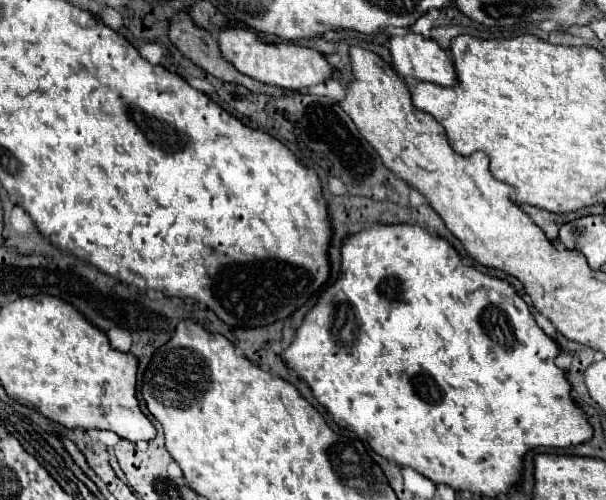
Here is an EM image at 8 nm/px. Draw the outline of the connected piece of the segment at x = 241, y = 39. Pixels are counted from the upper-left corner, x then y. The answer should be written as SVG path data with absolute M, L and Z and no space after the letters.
M224 27L218 35L218 47L222 51L222 57L228 63L232 63L240 73L256 81L262 81L266 85L274 85L288 91L306 89L316 83L324 83L332 75L332 67L318 51L292 43L278 43L278 45L266 43L258 39L254 31L242 27Z

